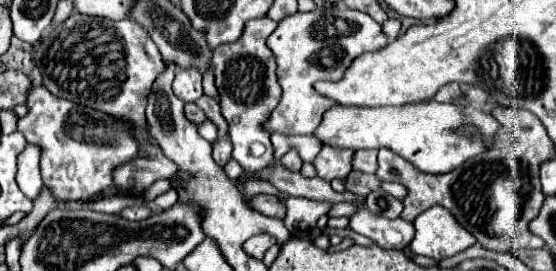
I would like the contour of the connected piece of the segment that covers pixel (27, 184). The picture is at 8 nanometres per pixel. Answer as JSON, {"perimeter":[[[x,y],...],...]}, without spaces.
{"perimeter":[[[27,145],[27,149],[19,155],[17,183],[31,201],[35,201],[35,197],[41,193],[43,179],[39,173],[39,147]]]}

